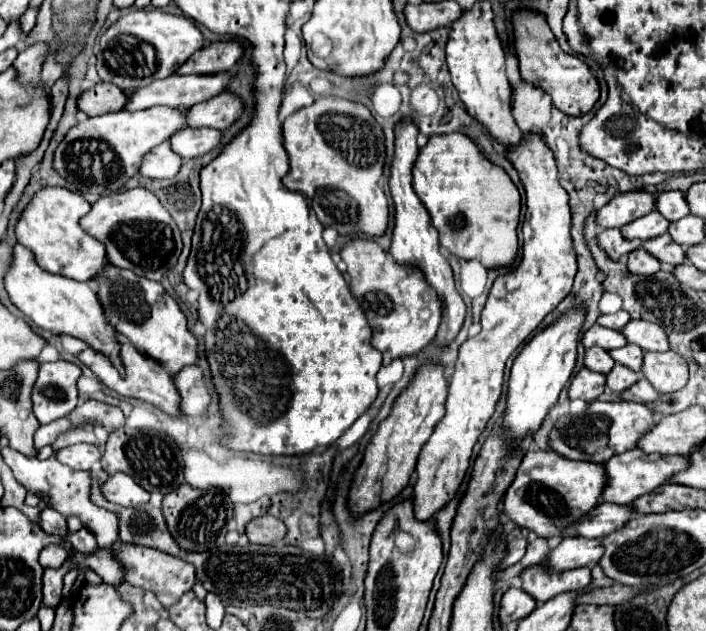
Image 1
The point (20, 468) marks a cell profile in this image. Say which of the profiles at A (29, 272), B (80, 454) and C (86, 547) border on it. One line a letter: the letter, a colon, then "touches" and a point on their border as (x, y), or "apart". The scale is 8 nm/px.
A: apart
B: touches (70, 466)
C: touches (93, 536)

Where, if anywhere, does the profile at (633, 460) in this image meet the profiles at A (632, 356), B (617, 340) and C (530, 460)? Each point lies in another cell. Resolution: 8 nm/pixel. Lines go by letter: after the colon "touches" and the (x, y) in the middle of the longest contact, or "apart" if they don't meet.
A: apart
B: apart
C: touches (606, 482)

